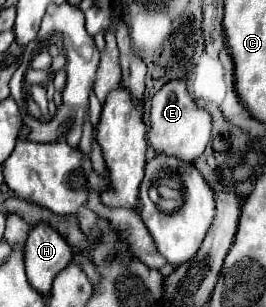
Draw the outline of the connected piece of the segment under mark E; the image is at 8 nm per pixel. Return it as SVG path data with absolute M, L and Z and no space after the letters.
M171 80L153 96L149 122L151 126L149 126L147 136L155 152L177 156L183 162L193 162L195 158L199 158L207 142L211 140L211 116L205 110L195 106L183 80Z

